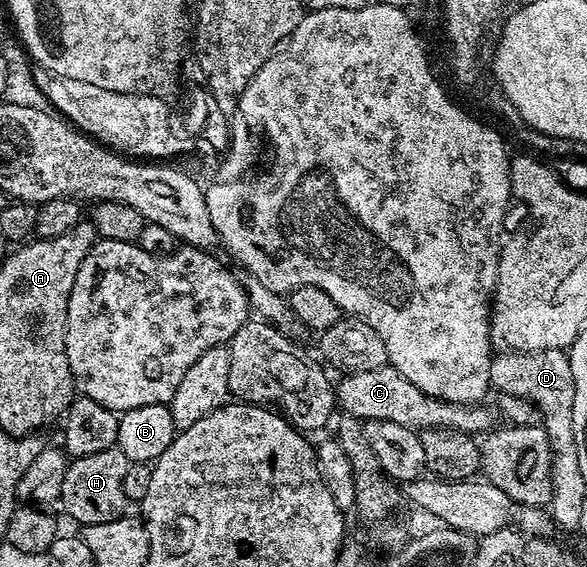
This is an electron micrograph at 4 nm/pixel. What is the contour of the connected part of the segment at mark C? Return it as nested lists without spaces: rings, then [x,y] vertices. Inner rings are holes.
[[[385,366],[378,370],[362,370],[361,372],[349,372],[339,377],[338,383],[335,385],[337,405],[347,415],[357,416],[359,420],[385,420],[386,422],[398,422],[398,426],[406,426],[413,430],[422,428],[453,428],[459,432],[469,434],[484,434],[493,427],[493,413],[483,407],[483,403],[474,404],[455,404],[454,402],[446,402],[434,398],[430,394],[426,394],[422,390],[418,390],[418,386],[414,386],[414,382],[410,382],[410,378],[402,378],[402,374],[398,374],[398,370],[391,366]]]

